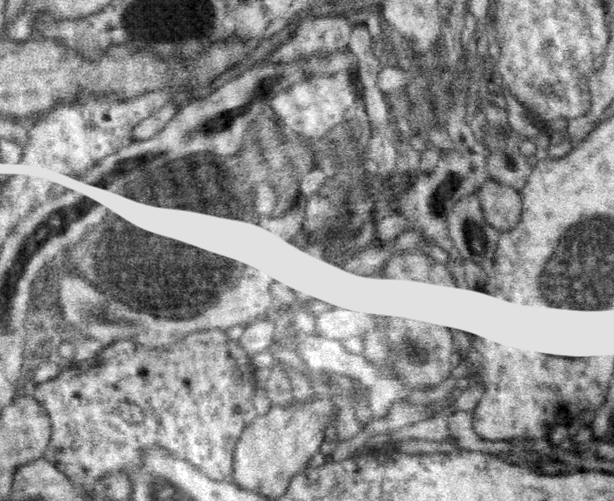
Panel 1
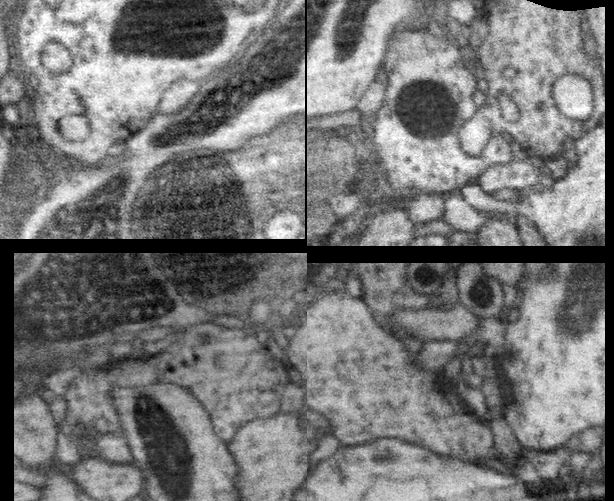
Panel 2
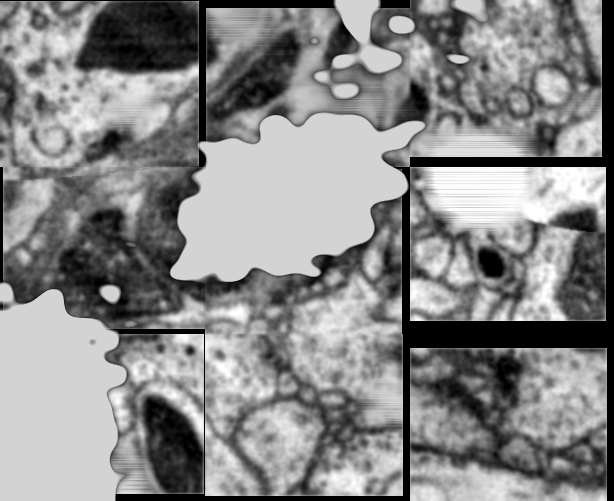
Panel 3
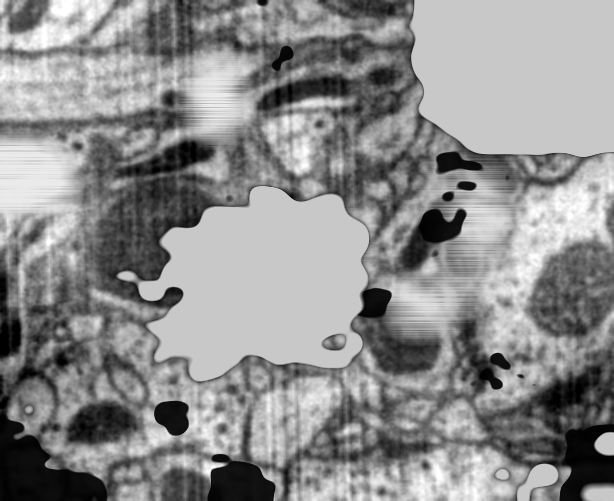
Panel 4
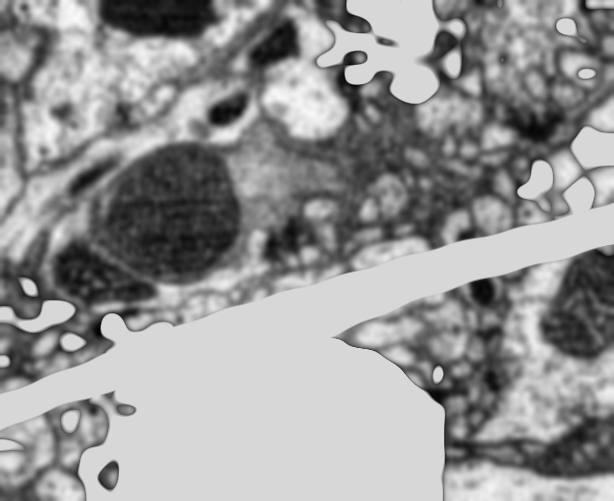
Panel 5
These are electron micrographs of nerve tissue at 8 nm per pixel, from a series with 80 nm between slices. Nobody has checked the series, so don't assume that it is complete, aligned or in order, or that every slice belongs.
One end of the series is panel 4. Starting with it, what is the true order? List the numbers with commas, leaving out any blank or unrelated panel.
4, 1, 5, 3, 2

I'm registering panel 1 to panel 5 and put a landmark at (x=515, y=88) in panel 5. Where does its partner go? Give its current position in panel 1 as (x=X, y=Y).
(x=530, y=94)

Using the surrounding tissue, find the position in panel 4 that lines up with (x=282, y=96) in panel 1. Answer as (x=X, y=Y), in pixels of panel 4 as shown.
(x=276, y=121)

